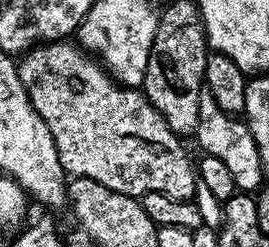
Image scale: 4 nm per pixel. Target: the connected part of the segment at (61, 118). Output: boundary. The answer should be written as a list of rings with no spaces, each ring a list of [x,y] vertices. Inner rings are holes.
[[[69,39],[33,46],[20,58],[17,70],[35,111],[39,111],[43,123],[47,123],[47,131],[51,131],[51,139],[55,139],[59,163],[63,163],[70,178],[95,179],[95,183],[103,183],[111,191],[138,199],[148,193],[158,193],[180,201],[194,200],[199,184],[194,162],[189,162],[181,146],[184,145],[182,138],[170,131],[163,115],[151,107],[140,88],[126,87],[113,80],[96,56]]]

